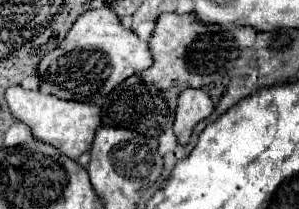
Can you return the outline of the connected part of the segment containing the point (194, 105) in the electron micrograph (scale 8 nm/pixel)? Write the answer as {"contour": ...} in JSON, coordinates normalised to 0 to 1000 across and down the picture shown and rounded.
{"contour":[[[625,421],[619,440],[605,440],[605,478],[599,478],[592,555],[579,593],[579,632],[599,689],[625,689],[652,593],[692,565],[706,536],[712,536],[712,488],[686,431]]]}

